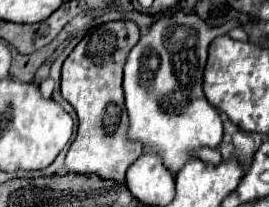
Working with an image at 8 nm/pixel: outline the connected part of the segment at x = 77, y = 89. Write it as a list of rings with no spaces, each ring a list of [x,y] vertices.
[[[111,21],[85,33],[79,45],[63,63],[61,95],[67,99],[79,119],[77,137],[71,143],[65,167],[69,173],[95,173],[117,183],[125,181],[125,171],[139,159],[143,147],[127,139],[127,111],[123,107],[123,65],[129,51],[137,45],[141,33],[133,21]]]

